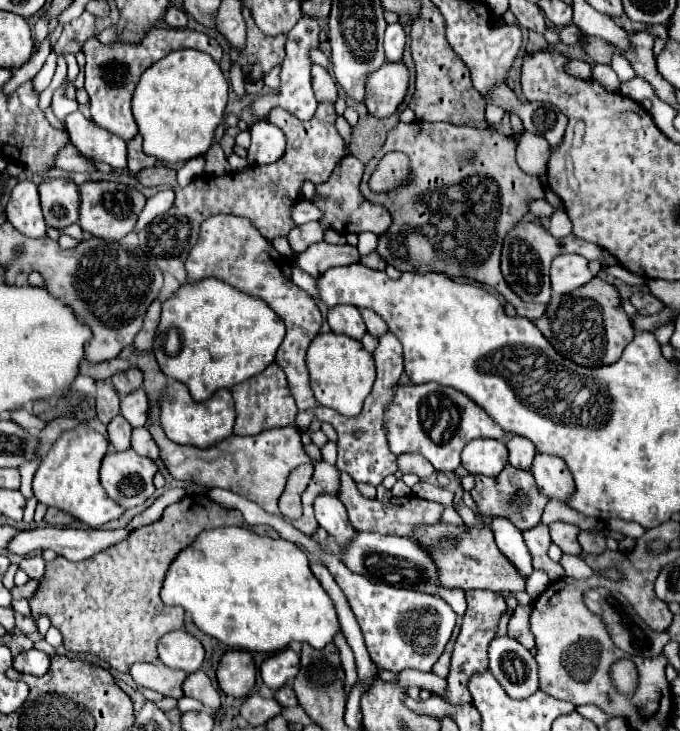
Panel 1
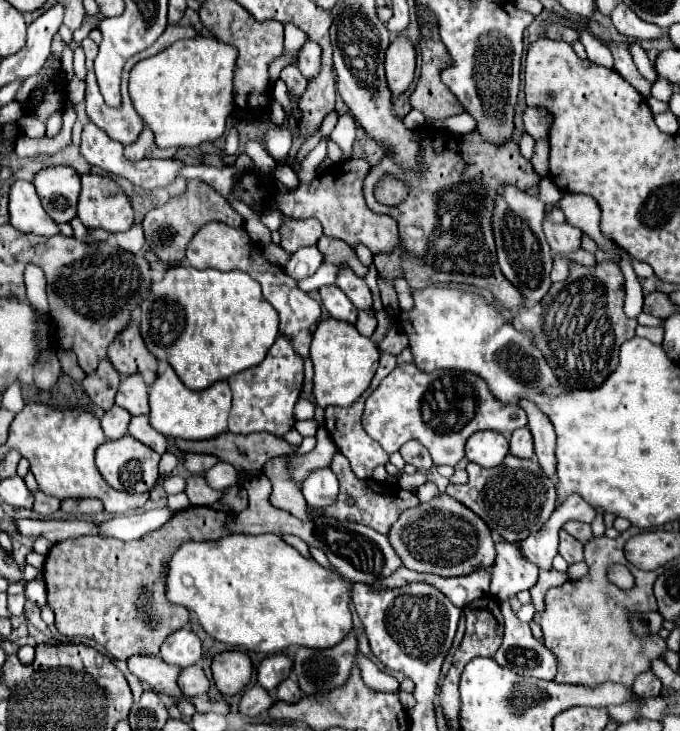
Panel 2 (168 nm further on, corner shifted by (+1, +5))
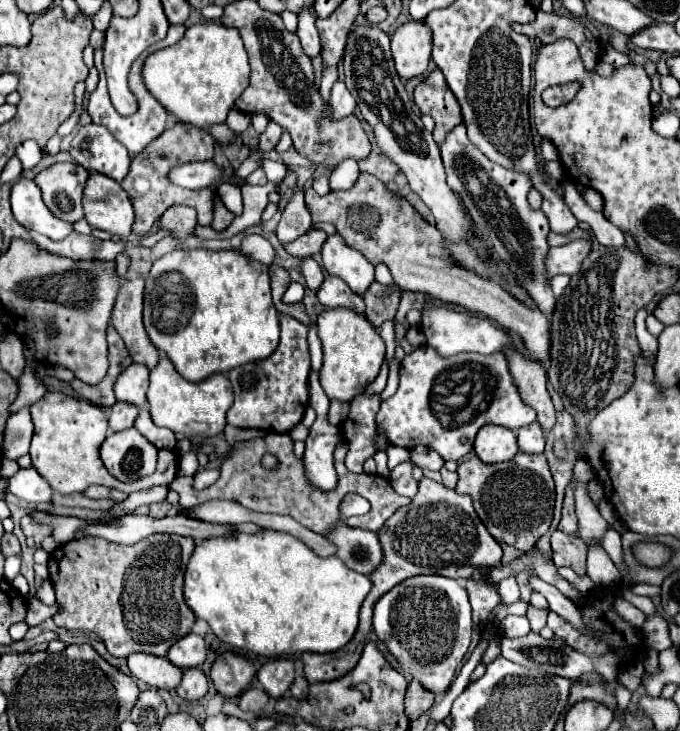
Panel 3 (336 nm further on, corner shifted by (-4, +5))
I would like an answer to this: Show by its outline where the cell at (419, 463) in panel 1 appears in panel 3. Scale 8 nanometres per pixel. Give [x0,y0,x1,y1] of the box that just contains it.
[410,445,444,471]

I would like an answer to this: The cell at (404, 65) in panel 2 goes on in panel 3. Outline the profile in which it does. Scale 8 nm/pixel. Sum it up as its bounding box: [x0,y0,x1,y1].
[390,21,432,79]

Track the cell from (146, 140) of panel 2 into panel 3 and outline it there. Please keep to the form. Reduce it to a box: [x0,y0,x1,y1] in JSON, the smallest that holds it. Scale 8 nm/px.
[120,123,216,235]

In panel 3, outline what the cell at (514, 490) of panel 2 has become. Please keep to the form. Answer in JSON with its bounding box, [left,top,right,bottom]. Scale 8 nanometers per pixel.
[456,453,554,551]

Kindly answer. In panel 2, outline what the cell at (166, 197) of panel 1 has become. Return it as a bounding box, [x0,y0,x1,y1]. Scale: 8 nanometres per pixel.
[116,223,145,253]

